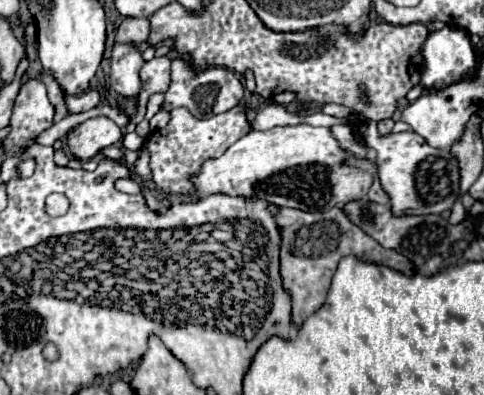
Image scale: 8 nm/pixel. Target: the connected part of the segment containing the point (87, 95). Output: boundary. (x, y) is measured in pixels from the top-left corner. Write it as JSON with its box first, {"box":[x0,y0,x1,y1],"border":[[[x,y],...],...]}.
{"box":[66,87,100,113],"border":[[[90,87],[88,91],[78,93],[78,95],[66,95],[66,105],[68,105],[70,113],[88,111],[88,109],[96,107],[98,103],[100,103],[100,93],[94,87]]]}

